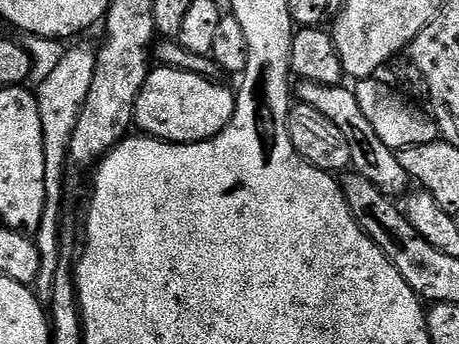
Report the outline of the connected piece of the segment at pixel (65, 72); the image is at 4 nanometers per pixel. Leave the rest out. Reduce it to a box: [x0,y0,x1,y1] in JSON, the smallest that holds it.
[33,46,97,302]

